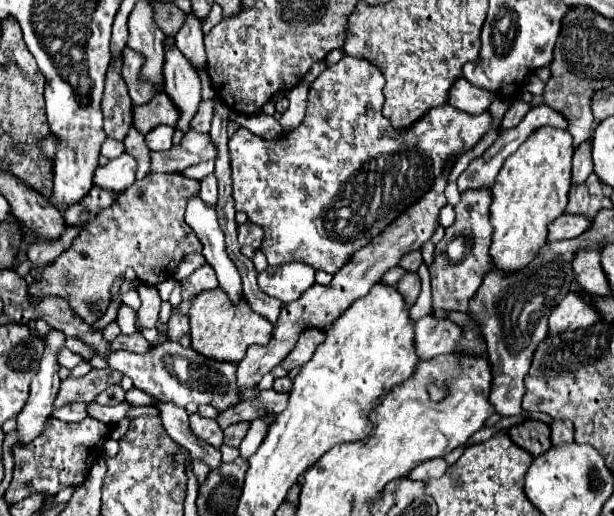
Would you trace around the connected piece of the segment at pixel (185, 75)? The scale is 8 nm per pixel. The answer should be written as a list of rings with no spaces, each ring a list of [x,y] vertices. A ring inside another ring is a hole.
[[[168,37],[164,41],[166,53],[164,53],[164,93],[170,97],[170,101],[176,105],[180,117],[176,123],[176,129],[182,133],[190,131],[190,121],[194,119],[198,105],[202,101],[200,95],[200,79],[190,65],[190,61],[176,49],[174,39]]]

